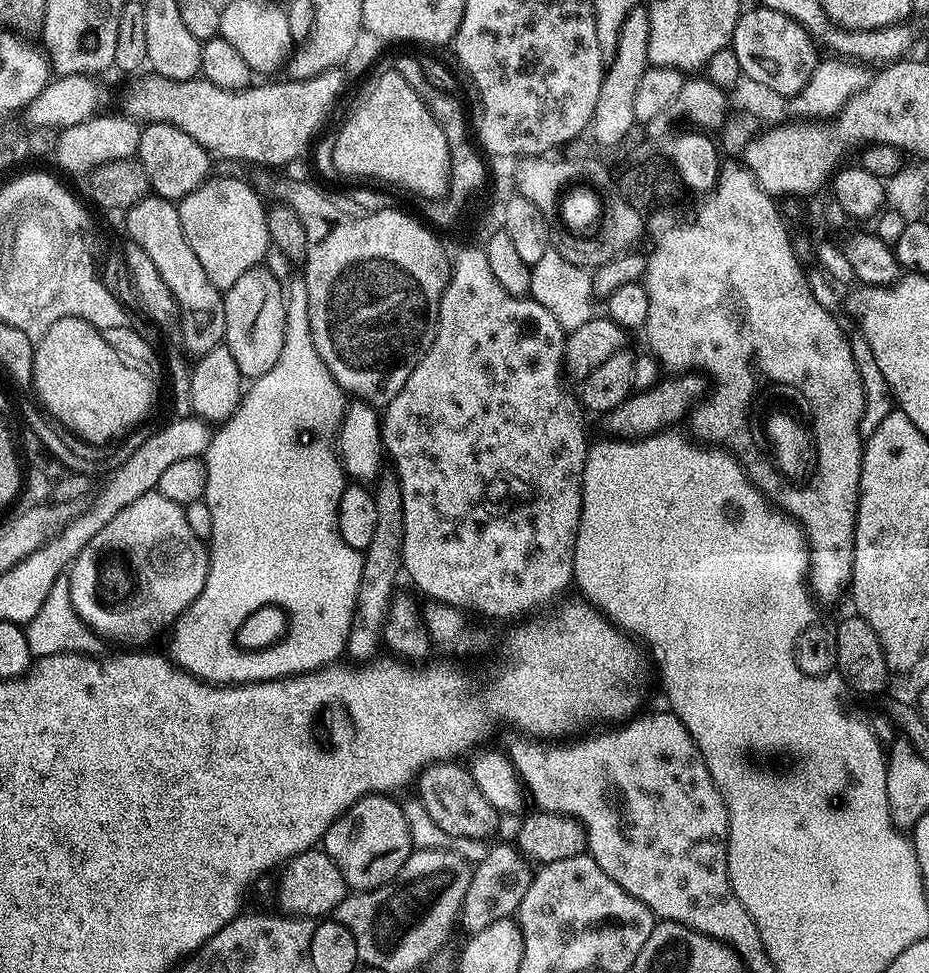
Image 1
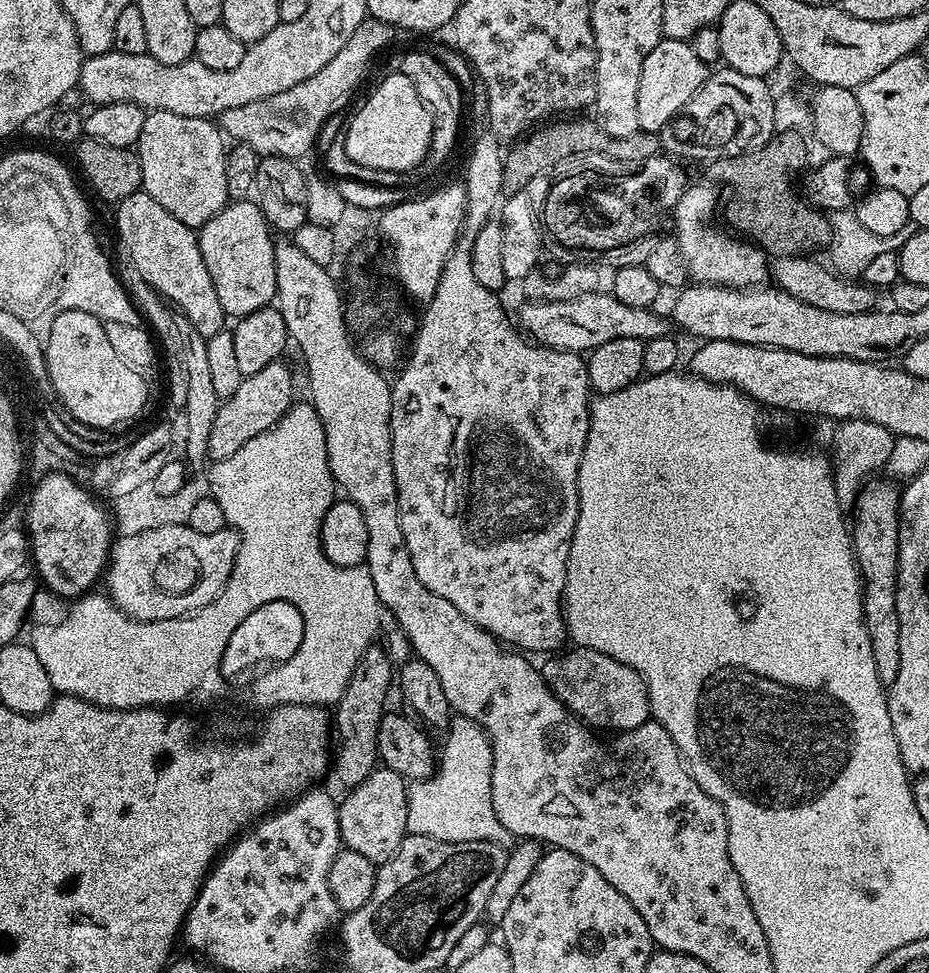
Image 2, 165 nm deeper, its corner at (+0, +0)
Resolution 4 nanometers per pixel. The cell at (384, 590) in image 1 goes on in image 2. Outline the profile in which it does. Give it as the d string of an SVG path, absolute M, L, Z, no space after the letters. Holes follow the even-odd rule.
M379 646L367 648L350 674L350 682L346 682L346 690L342 694L339 704L335 705L334 708L334 736L337 741L340 739L340 745L337 748L335 745L334 748L334 772L336 768L336 776L345 784L345 789L351 790L358 787L362 782L366 782L366 778L378 766L378 753L376 750L378 726L382 722L386 709L389 707L388 691L391 688L393 691L394 661L389 649L387 647L379 648Z

